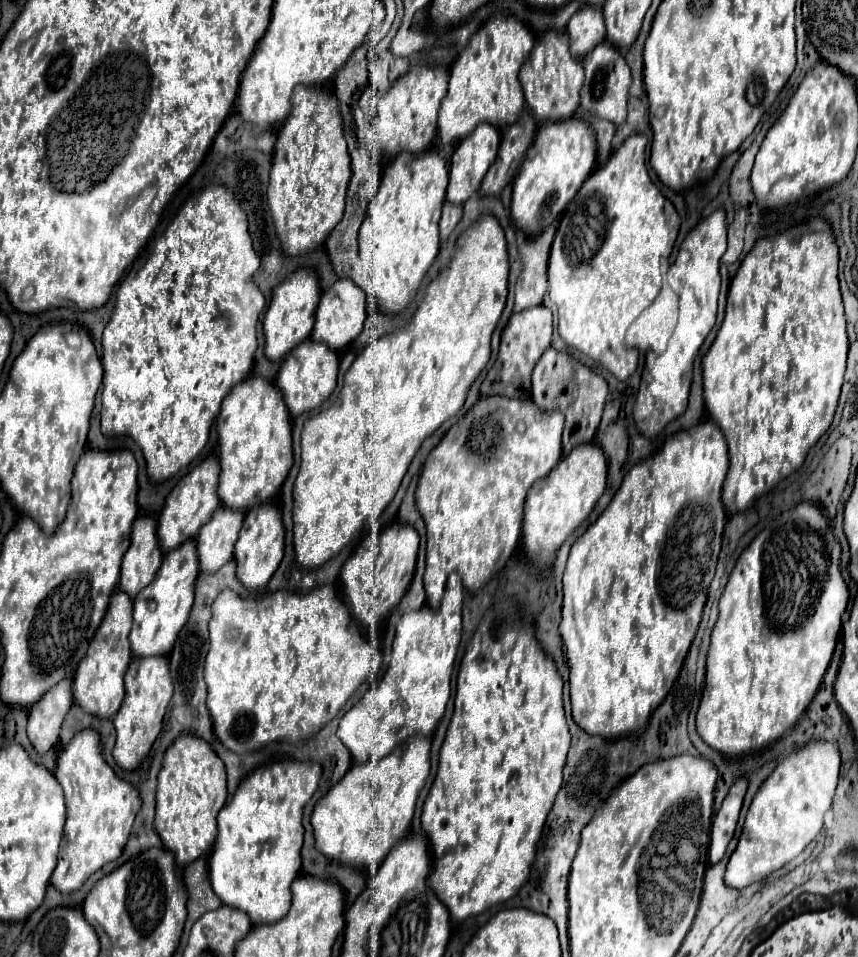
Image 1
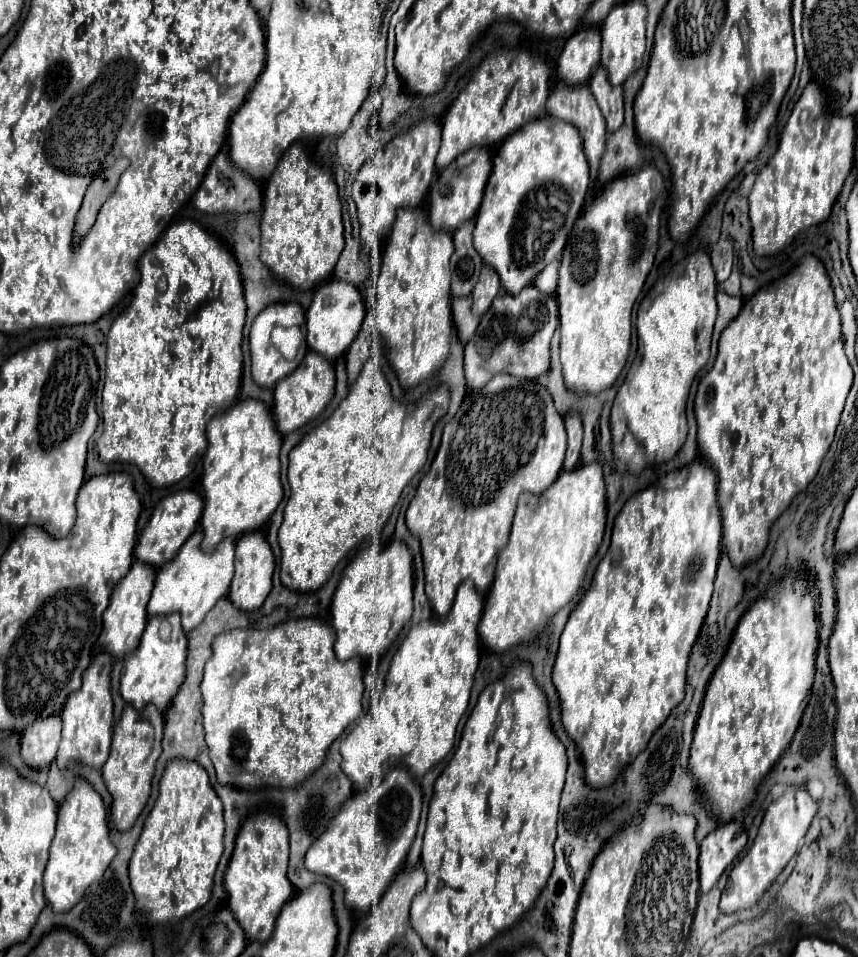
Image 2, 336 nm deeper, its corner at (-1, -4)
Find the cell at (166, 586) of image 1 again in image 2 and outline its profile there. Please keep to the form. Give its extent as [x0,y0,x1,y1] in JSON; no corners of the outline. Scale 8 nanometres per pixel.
[119,612,187,712]

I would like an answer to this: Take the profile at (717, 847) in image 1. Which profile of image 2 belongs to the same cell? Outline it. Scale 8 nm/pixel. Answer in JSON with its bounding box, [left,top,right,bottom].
[699,820,747,894]

